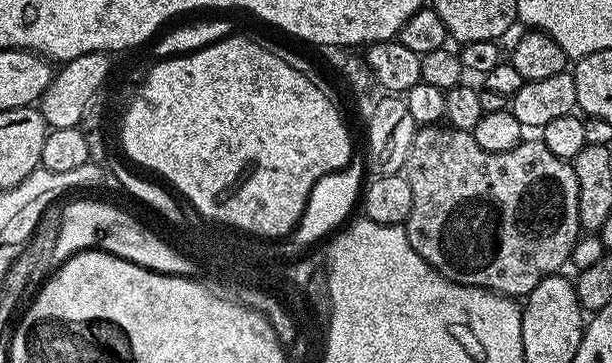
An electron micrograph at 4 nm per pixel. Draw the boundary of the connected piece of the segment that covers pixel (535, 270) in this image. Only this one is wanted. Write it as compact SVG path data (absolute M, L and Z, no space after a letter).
M422 126L415 131L412 146L408 146L404 175L408 186L412 186L412 214L408 214L404 225L406 237L408 242L412 242L412 250L416 250L416 254L420 254L420 258L424 258L424 262L432 265L444 278L473 288L487 288L489 292L496 292L500 296L525 298L545 276L561 273L562 267L567 267L574 244L580 238L578 183L573 163L556 158L556 154L552 154L552 150L544 146L541 138L526 138L504 154L492 154L488 150L480 150L480 146L476 146L474 137L469 132L449 126Z

